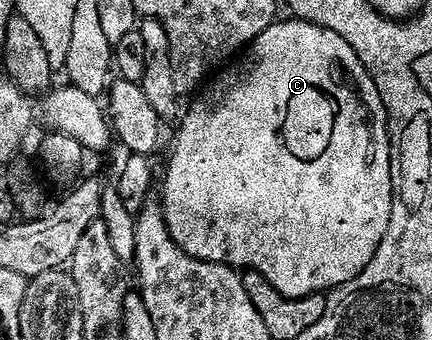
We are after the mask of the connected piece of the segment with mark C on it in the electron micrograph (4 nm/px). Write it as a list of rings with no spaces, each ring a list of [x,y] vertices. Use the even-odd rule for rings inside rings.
[[[278,20],[253,42],[253,66],[246,77],[241,73],[233,73],[226,81],[215,82],[192,102],[194,105],[190,107],[189,114],[180,118],[181,130],[177,133],[169,166],[165,169],[165,186],[162,189],[160,186],[159,189],[159,204],[165,213],[171,239],[180,249],[187,251],[187,255],[200,261],[263,275],[263,279],[267,279],[267,283],[271,283],[271,287],[275,287],[275,291],[285,297],[306,297],[312,293],[324,294],[340,285],[351,283],[351,279],[358,277],[367,263],[371,263],[391,223],[393,176],[389,150],[389,116],[385,113],[385,104],[371,75],[363,63],[359,63],[359,55],[351,51],[351,43],[335,35],[335,31],[327,31],[312,25],[310,21],[288,20]]]

